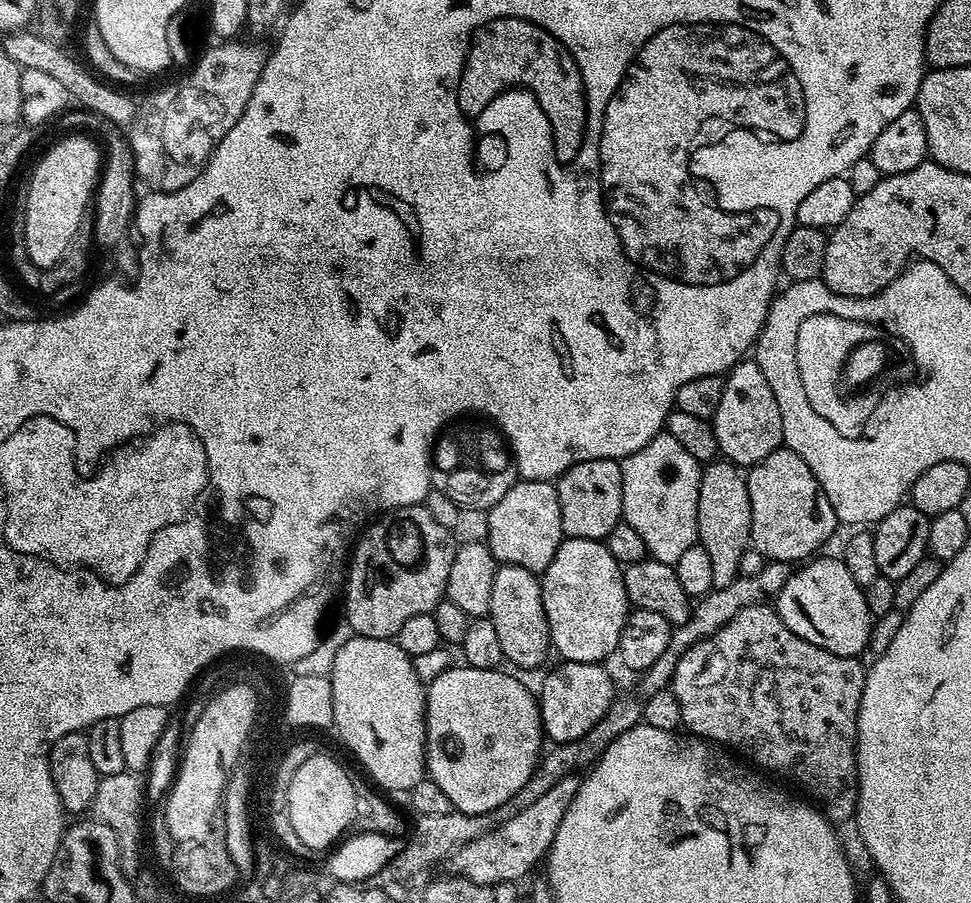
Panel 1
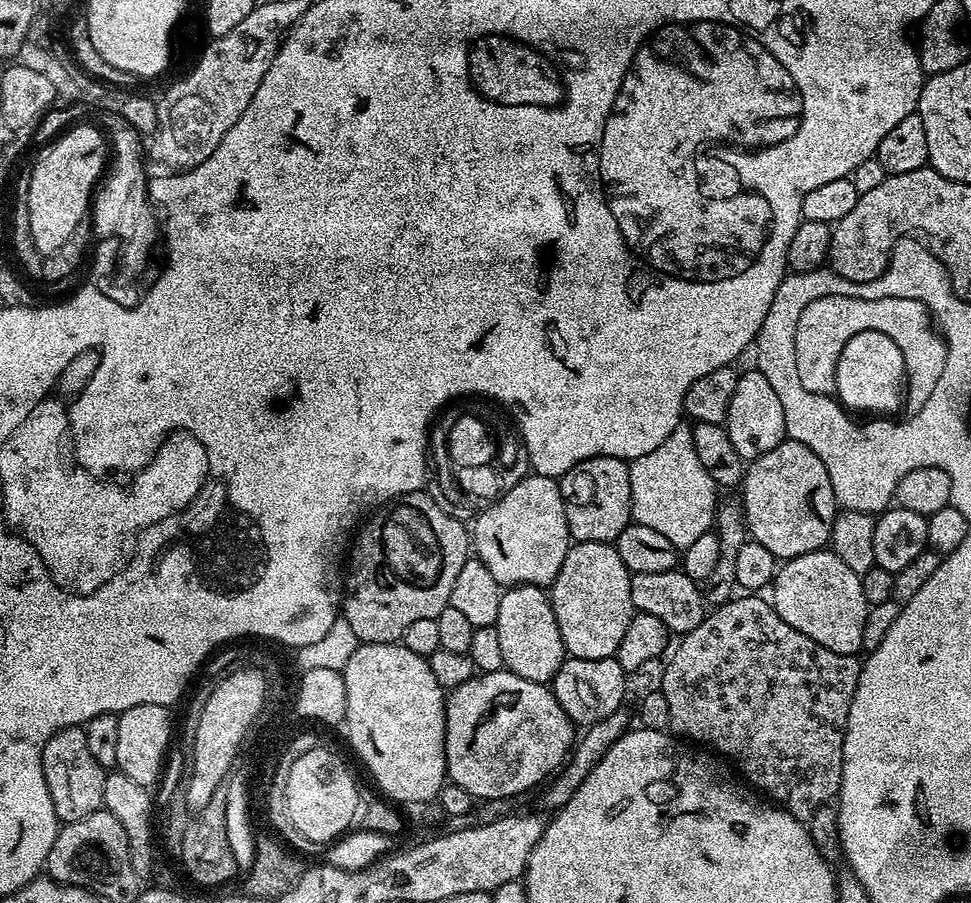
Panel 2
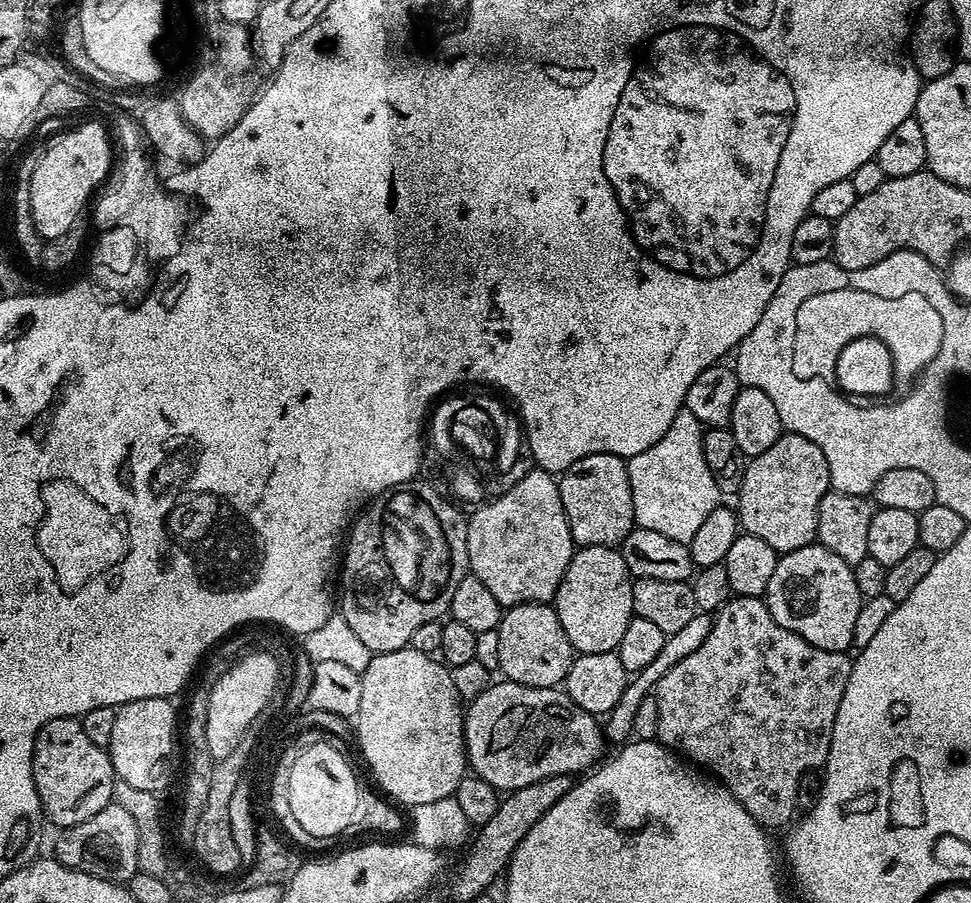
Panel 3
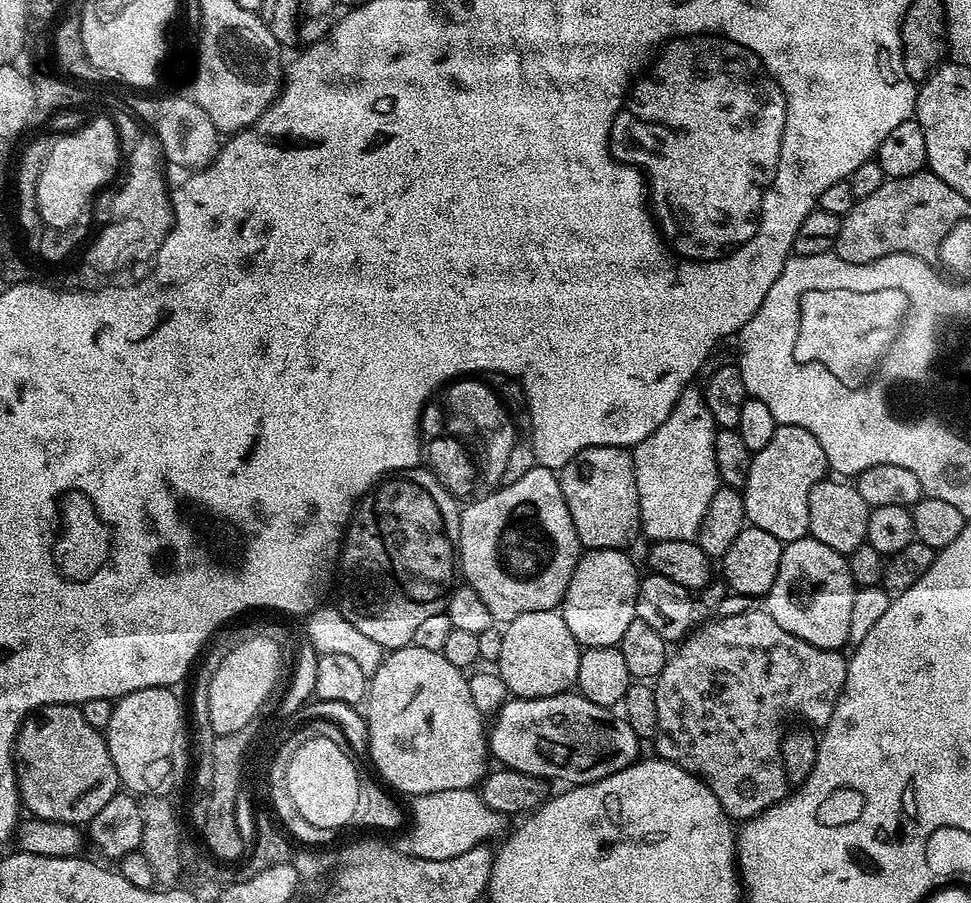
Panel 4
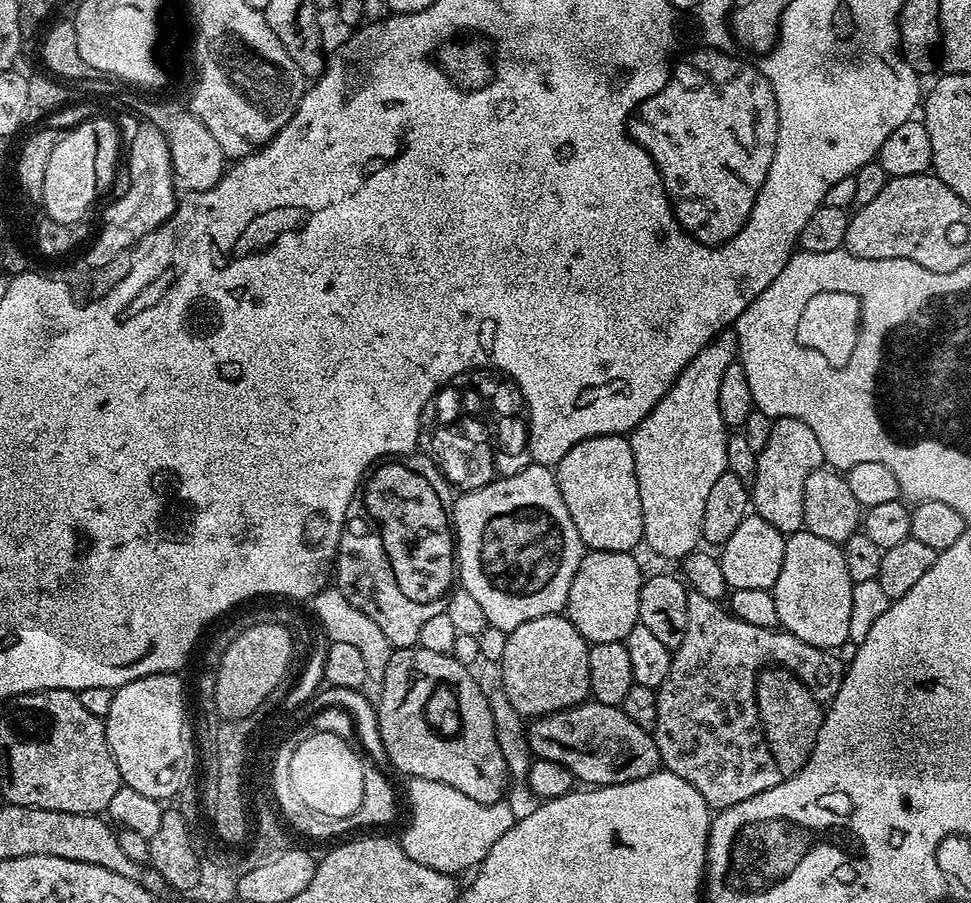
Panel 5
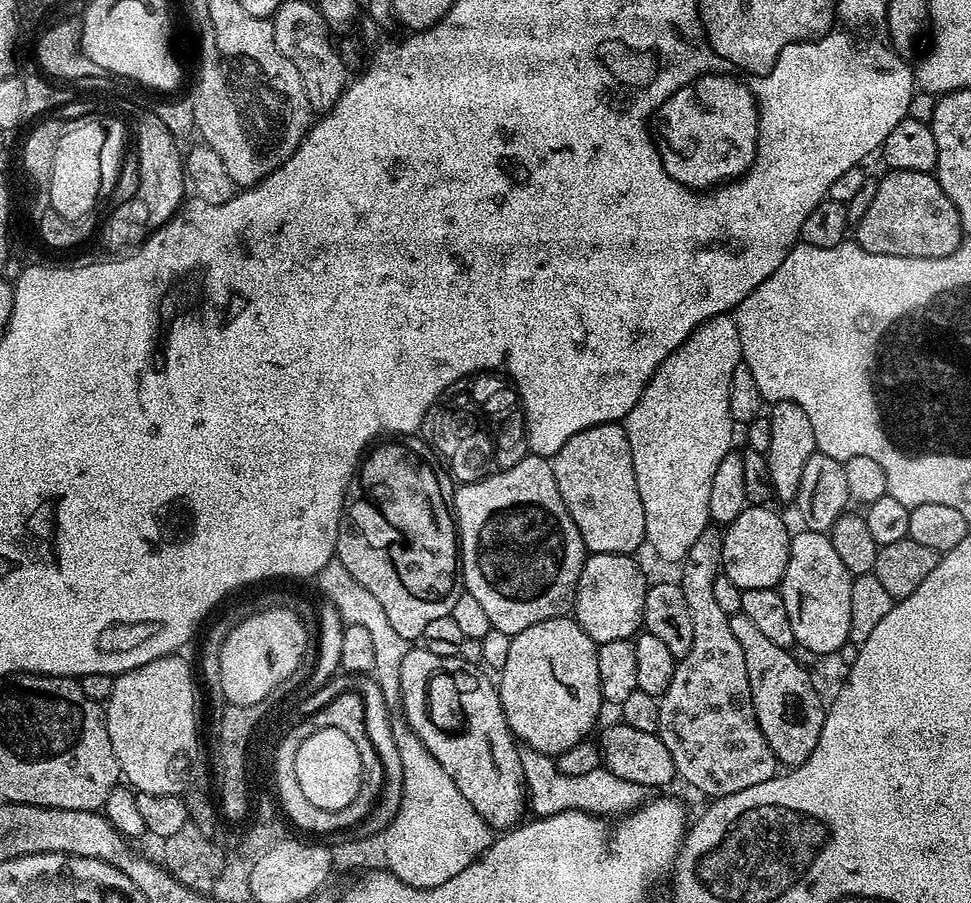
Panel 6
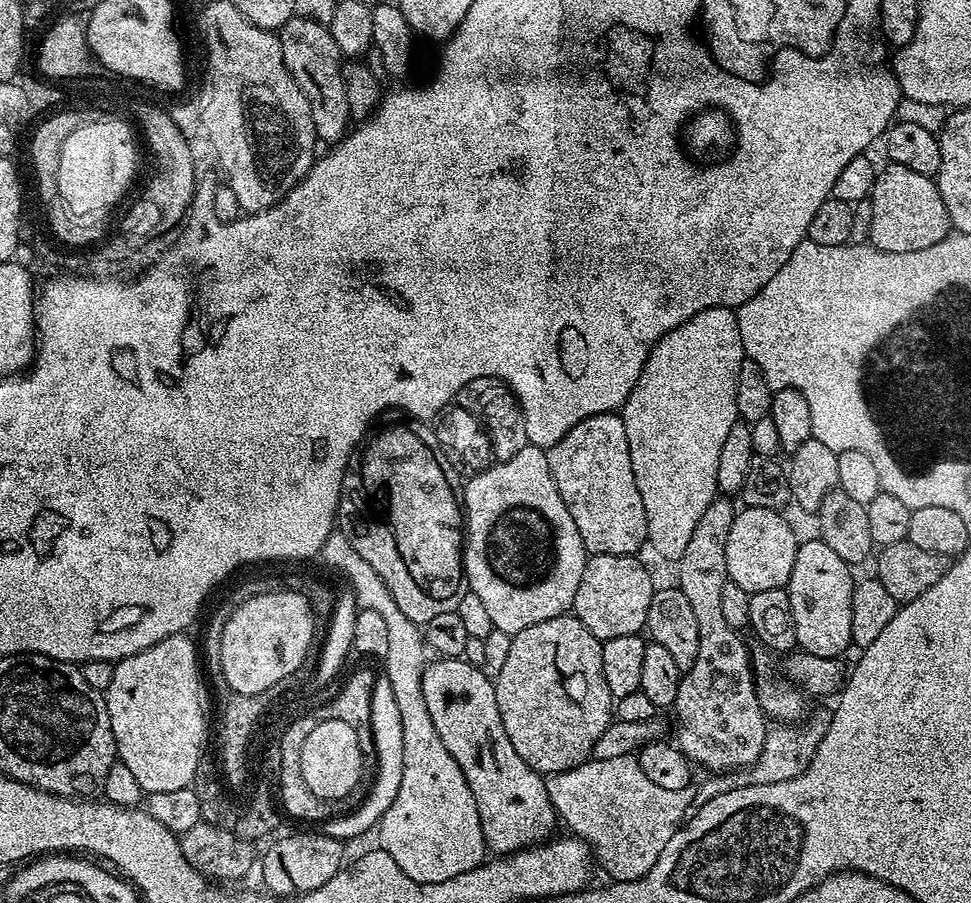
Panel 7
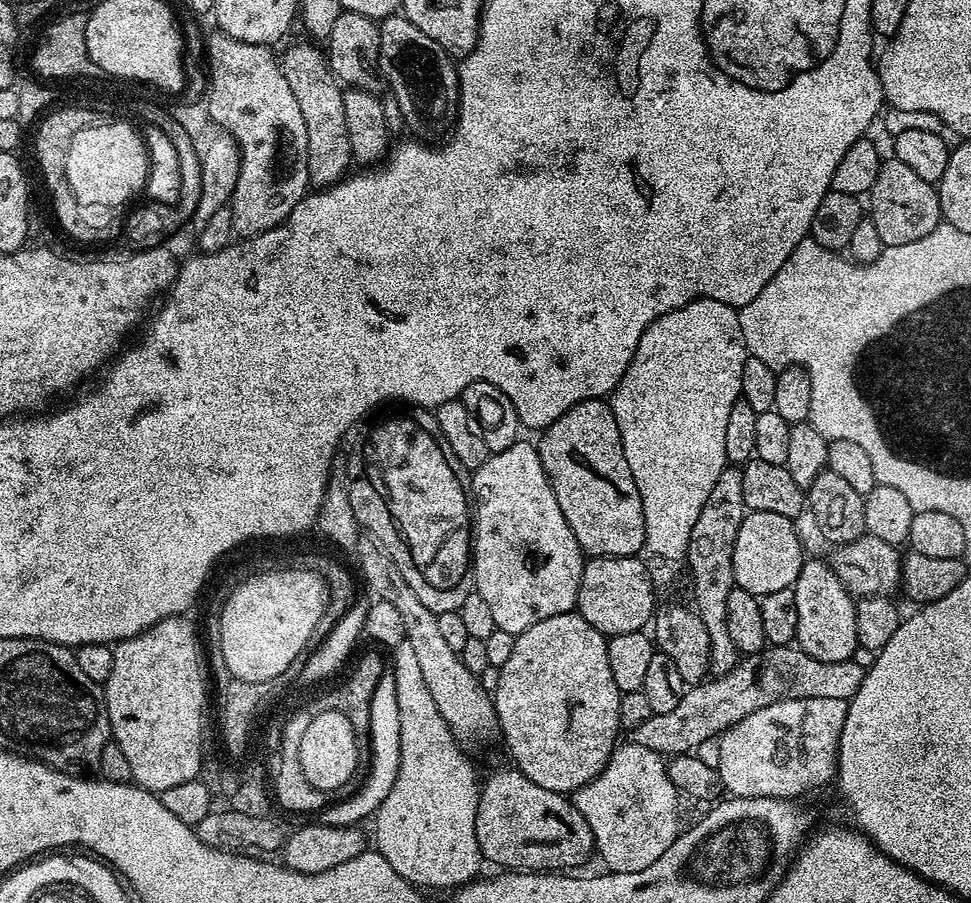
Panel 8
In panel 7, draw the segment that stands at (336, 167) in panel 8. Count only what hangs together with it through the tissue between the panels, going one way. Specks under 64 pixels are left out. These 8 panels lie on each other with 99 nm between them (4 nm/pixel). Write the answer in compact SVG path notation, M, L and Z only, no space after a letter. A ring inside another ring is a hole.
M292 16L278 29L282 58L302 94L310 102L310 110L314 118L314 130L317 141L335 142L349 131L346 91L343 90L342 57L338 50L338 42L330 34L327 24L319 24L310 18Z

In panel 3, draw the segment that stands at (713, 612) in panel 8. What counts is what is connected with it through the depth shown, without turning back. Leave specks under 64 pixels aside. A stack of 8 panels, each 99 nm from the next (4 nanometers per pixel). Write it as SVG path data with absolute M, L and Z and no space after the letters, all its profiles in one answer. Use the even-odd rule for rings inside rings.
M733 595L715 615L715 622L707 634L706 640L702 642L702 646L678 662L656 684L654 695L658 706L658 726L655 739L665 748L687 758L693 765L701 764L701 766L696 766L701 769L709 768L713 772L709 773L717 781L722 782L724 787L730 790L732 797L765 829L773 830L772 828L784 823L787 825L793 819L792 811L796 808L796 795L800 792L800 779L807 772L814 771L815 768L816 771L823 769L828 757L832 741L832 727L836 721L838 706L842 702L842 694L846 694L846 682L850 682L852 661L853 657L848 652L822 650L818 646L806 642L798 634L778 626L778 622L774 622L774 618L770 614L767 603L761 597Z

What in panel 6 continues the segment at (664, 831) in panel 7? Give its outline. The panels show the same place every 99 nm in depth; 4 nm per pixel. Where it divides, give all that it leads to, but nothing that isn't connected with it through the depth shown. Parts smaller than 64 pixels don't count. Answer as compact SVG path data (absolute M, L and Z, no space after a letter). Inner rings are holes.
M527 746L520 748L527 807L533 817L553 816L559 812L590 812L594 816L611 817L636 811L646 800L646 789L640 784L618 778L611 768L598 767L586 774L564 774L556 768L553 757Z

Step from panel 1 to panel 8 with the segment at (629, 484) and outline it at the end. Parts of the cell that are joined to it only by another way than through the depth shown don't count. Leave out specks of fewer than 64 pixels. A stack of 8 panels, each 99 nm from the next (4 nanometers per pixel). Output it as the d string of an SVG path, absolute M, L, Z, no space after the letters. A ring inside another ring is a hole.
M703 299L690 302L678 310L668 312L658 318L642 334L638 342L638 350L634 350L634 358L630 366L622 374L618 386L610 394L612 413L618 422L618 434L622 438L622 450L626 454L626 466L630 466L630 474L634 474L634 486L638 486L638 494L642 498L642 514L644 515L644 542L647 551L652 551L654 557L664 562L680 562L688 555L690 534L694 531L694 522L698 522L698 514L702 514L702 506L706 498L710 498L710 490L714 490L714 482L718 482L718 474L728 464L726 458L726 421L730 418L730 406L741 399L742 366L748 357L748 348L742 338L740 313L726 302Z

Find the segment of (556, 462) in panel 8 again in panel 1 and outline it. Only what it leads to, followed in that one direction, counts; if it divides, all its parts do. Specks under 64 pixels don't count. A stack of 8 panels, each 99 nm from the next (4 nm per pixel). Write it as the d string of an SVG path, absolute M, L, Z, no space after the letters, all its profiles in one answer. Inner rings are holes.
M591 460L575 464L555 481L565 537L607 541L610 530L622 522L622 470L619 460Z

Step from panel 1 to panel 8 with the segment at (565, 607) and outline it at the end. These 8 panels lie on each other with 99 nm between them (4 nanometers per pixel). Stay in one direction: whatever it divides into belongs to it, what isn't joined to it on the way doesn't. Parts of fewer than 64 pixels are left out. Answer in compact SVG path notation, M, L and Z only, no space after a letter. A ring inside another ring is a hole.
M636 556L591 557L582 570L575 611L579 612L582 618L586 618L586 622L590 622L590 626L594 626L594 630L598 630L606 638L647 629L658 607L656 601L658 592L652 585L648 570L649 565L645 562L643 564Z

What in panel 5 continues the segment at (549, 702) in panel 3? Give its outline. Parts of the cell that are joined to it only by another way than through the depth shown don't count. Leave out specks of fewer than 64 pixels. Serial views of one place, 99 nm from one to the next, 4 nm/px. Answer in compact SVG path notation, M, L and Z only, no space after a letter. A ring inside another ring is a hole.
M585 702L563 712L552 712L533 719L526 735L533 757L564 764L584 786L634 782L662 768L655 735L642 730L615 704Z

